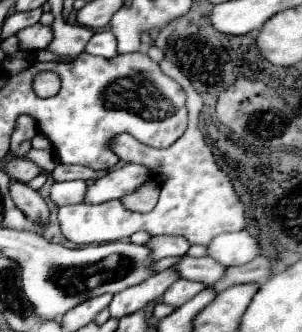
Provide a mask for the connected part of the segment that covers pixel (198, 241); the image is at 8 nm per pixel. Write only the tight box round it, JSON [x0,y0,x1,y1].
[59,59,247,245]

